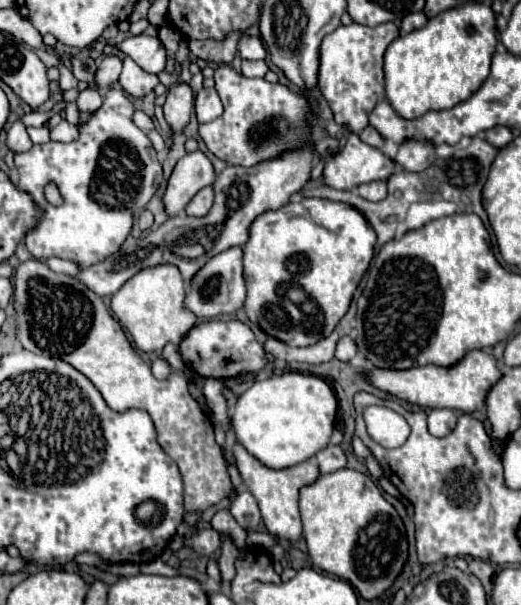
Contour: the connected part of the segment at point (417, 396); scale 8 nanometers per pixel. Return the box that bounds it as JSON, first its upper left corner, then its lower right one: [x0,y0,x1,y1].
[370,350,502,412]

